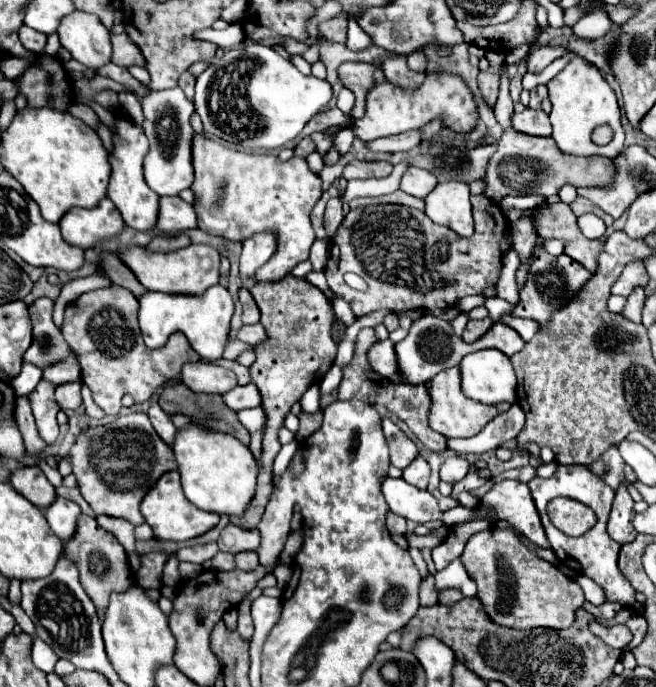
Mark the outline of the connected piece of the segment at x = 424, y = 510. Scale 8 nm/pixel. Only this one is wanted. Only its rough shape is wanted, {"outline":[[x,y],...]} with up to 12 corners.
{"outline":[[384,477],[390,511],[414,523],[440,521],[436,499],[402,477]]}

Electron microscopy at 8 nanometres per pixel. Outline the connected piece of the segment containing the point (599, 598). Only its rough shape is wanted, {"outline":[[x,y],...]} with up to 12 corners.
{"outline":[[580,575],[576,581],[586,599],[599,606],[606,602],[605,593],[590,579]]}

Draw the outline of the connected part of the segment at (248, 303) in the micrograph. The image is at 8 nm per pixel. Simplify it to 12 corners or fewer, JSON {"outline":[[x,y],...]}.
{"outline":[[238,291],[244,307],[242,323],[254,325],[260,321],[260,309],[250,291]]}

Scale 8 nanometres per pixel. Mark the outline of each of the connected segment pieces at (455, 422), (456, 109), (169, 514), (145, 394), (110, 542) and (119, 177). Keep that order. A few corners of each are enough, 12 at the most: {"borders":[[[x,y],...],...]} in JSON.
{"borders":[[[460,365],[428,383],[430,427],[474,437],[510,405],[464,397]],[[448,73],[416,91],[392,83],[368,97],[366,115],[334,135],[374,141],[420,129],[434,117],[458,133],[474,129],[470,89]],[[164,473],[142,499],[160,541],[188,541],[214,529],[220,515],[182,493],[180,473]],[[110,285],[64,311],[82,383],[106,415],[118,381],[144,403],[200,361],[184,333],[140,335],[138,299]],[[94,517],[64,545],[96,609],[136,585],[128,555]],[[116,113],[108,197],[128,227],[156,227],[160,197],[144,179],[148,141]]]}

